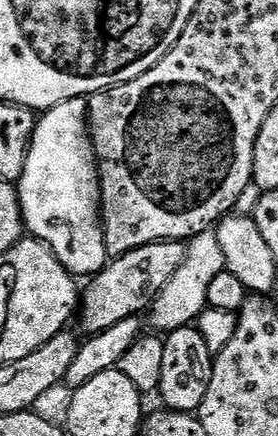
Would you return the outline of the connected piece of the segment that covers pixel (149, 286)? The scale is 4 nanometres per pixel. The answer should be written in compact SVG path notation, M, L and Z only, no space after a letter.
M164 241L141 245L129 253L112 258L107 266L90 280L91 283L81 295L81 306L77 311L77 323L87 330L88 336L101 333L117 321L138 316L138 311L146 312L155 298L169 285L169 277L181 269L187 256L187 243L183 241Z

